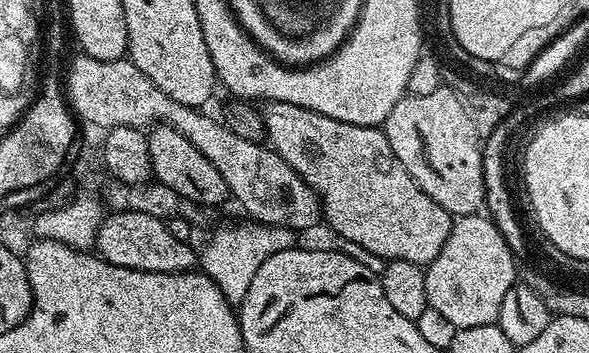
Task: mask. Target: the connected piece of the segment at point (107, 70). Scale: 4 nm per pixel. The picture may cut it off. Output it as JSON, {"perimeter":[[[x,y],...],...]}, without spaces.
{"perimeter":[[[82,53],[76,55],[65,71],[65,95],[70,110],[80,120],[83,118],[85,122],[102,129],[147,129],[152,125],[166,124],[193,141],[193,145],[197,145],[197,149],[201,149],[201,153],[213,161],[217,173],[225,177],[230,198],[236,199],[251,214],[248,216],[254,222],[268,223],[270,227],[289,227],[296,233],[321,222],[323,208],[319,194],[270,146],[245,141],[224,127],[216,116],[214,119],[211,115],[199,115],[203,113],[196,108],[173,101],[161,89],[157,89],[130,58],[97,61]]]}

